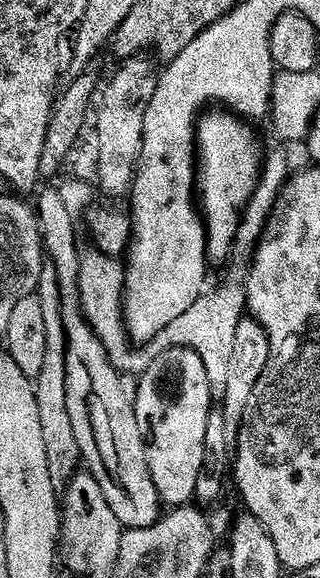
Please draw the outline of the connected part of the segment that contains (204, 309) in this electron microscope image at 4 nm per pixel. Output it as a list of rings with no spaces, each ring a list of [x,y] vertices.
[[[270,150],[265,152],[262,174],[259,175],[256,189],[242,211],[240,229],[236,229],[236,241],[234,242],[234,251],[230,255],[230,262],[221,272],[221,275],[223,274],[222,287],[203,293],[196,301],[196,305],[192,305],[192,309],[188,309],[188,313],[180,313],[180,317],[176,317],[176,321],[172,321],[172,325],[165,327],[150,343],[136,345],[126,328],[126,314],[122,311],[126,285],[123,264],[115,256],[103,254],[98,249],[91,249],[92,251],[87,255],[85,252],[81,256],[78,292],[82,298],[82,314],[92,325],[96,337],[100,337],[100,341],[116,370],[127,376],[130,374],[134,375],[133,377],[141,377],[148,369],[148,365],[152,365],[152,361],[156,361],[156,357],[160,357],[160,353],[173,347],[191,347],[196,353],[200,353],[210,374],[211,400],[216,403],[222,401],[223,397],[227,395],[225,388],[228,381],[232,348],[236,338],[236,325],[240,325],[240,321],[248,311],[246,282],[250,276],[250,265],[260,240],[267,232],[281,191],[291,174],[290,159],[284,152]]]

